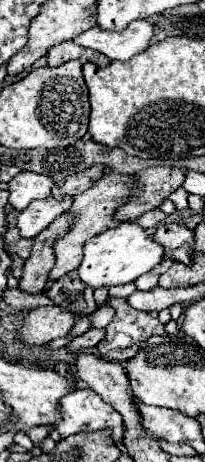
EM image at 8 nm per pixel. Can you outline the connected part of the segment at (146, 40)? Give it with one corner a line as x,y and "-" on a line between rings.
139,19
131,21
123,31
105,31
99,27
91,27
85,33
73,37
73,41
81,47
89,47
93,51
103,53
105,57
129,61
139,51
145,51
151,45
153,25

